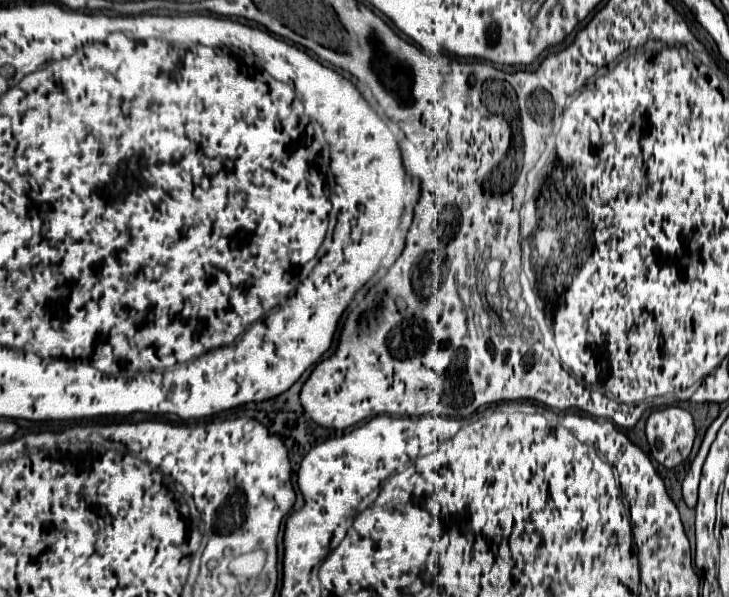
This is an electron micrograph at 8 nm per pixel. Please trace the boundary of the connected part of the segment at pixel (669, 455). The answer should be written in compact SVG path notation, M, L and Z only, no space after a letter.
M670 406L650 414L646 422L646 436L652 456L666 468L682 464L692 450L696 428L688 410Z

